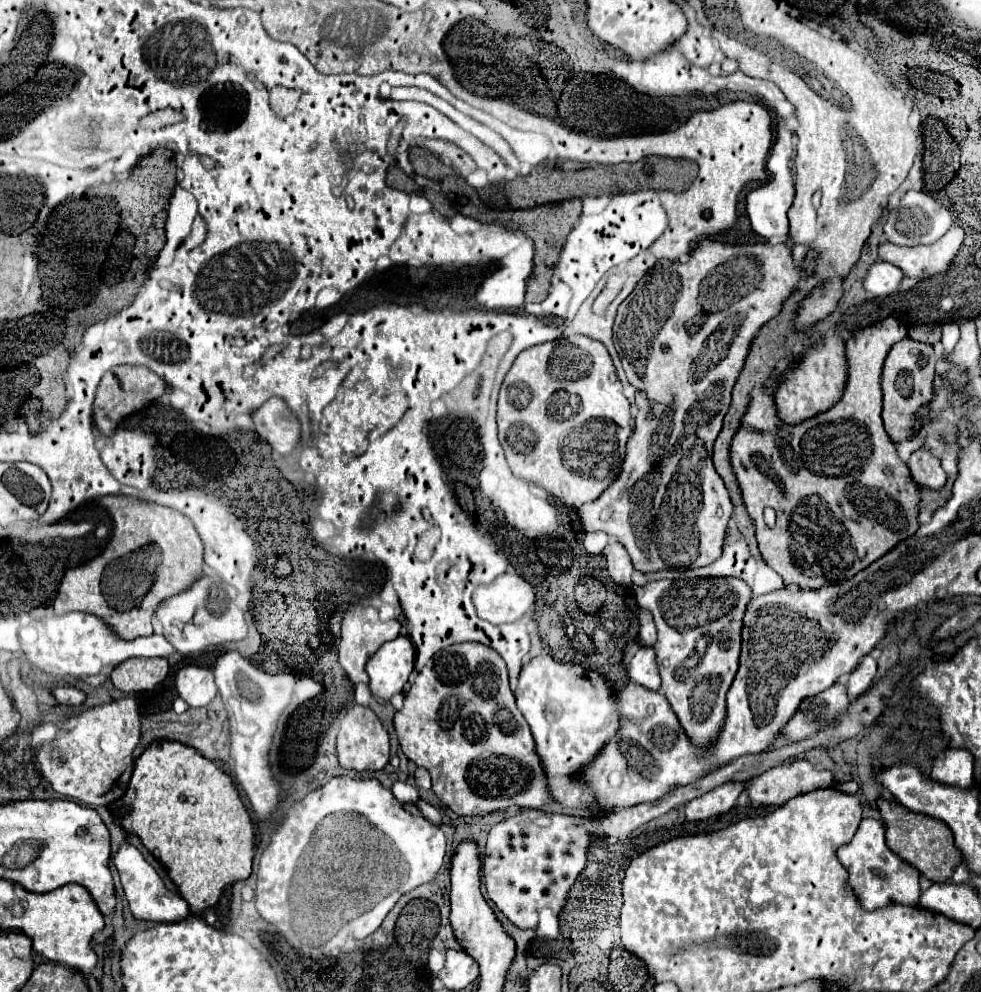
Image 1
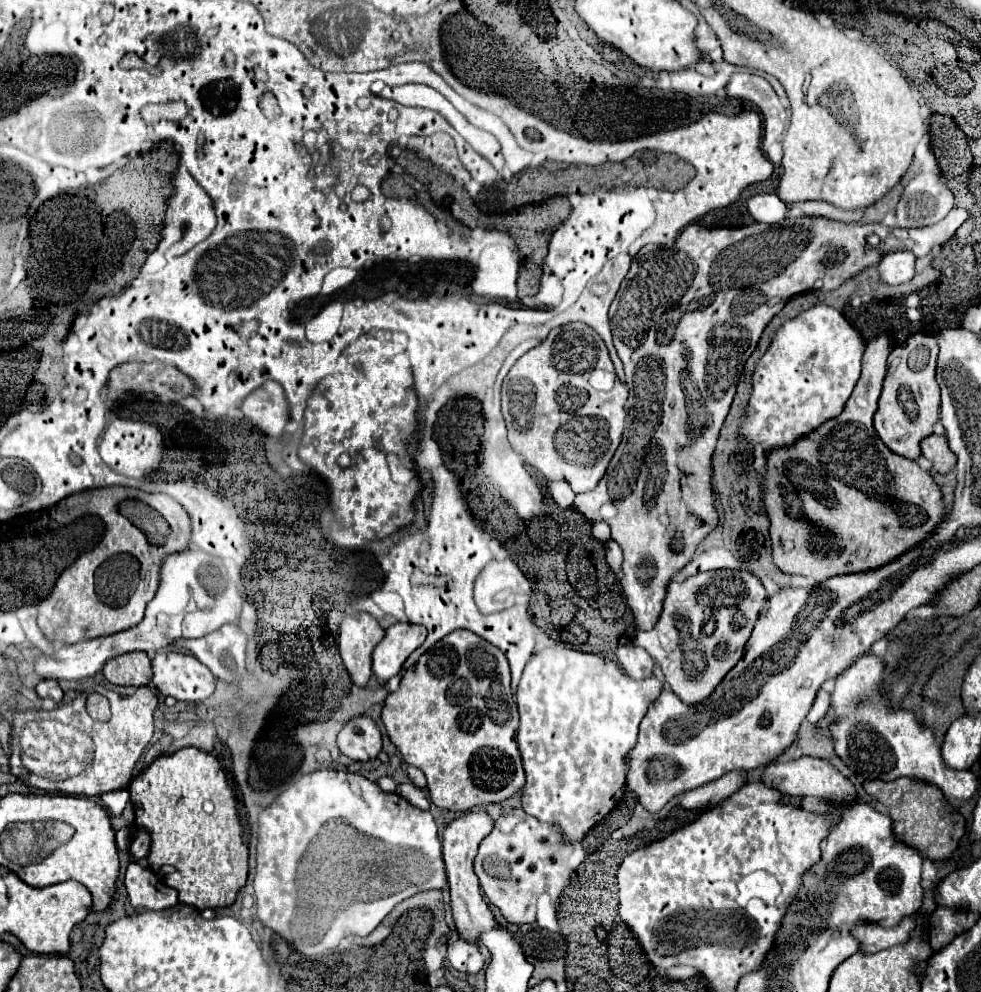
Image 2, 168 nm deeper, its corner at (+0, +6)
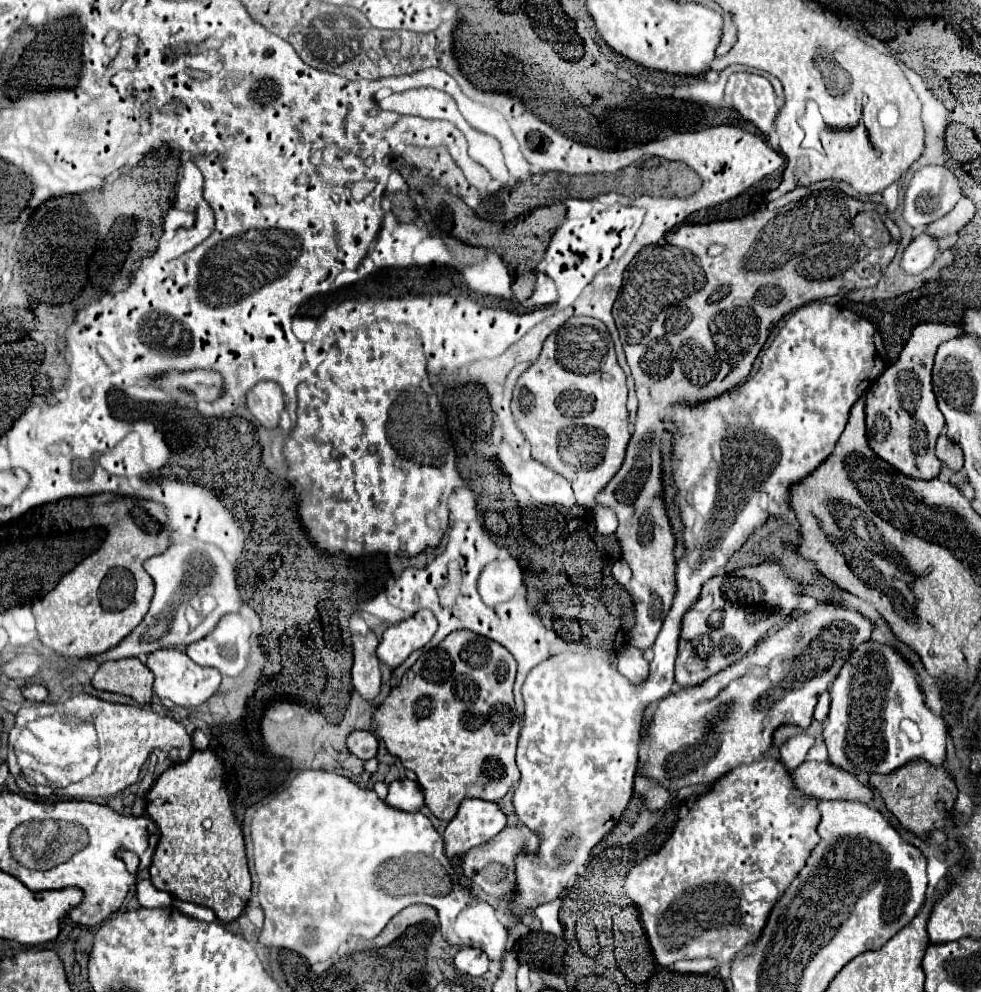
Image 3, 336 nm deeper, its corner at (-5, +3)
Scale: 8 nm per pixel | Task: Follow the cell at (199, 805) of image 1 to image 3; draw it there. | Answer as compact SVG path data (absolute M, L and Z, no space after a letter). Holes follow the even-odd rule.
M209 749L194 751L186 763L172 765L158 777L148 793L146 809L162 835L150 865L152 885L180 901L210 907L218 921L230 923L242 915L250 899L252 879L242 829L230 809L222 774L223 765L215 753ZM156 797L166 799L166 803L154 805ZM206 819L212 819L212 827L208 827Z

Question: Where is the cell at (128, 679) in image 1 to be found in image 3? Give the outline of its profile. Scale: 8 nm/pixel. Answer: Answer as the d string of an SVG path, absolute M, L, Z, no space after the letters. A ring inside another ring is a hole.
M118 659L102 663L92 677L92 687L132 697L138 703L152 699L152 671L140 659Z

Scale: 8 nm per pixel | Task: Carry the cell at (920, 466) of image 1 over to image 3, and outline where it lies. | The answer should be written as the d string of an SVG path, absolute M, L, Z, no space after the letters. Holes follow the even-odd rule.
M940 435L940 437L938 437L936 455L938 455L938 459L940 459L946 467L950 467L950 469L954 469L954 471L960 471L962 465L964 465L964 453L962 453L960 445L956 445L954 441L950 441L946 435Z

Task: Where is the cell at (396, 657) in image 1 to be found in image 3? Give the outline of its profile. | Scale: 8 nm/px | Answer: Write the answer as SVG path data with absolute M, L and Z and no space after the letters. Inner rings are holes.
M420 609L412 617L390 625L378 645L380 661L390 669L396 669L412 651L424 647L436 633L436 629L438 621L430 609Z

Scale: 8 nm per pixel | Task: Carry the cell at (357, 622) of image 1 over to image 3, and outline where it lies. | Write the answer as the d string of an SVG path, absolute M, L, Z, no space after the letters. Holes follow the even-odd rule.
M370 631L368 635L352 635L354 647L354 667L352 685L366 699L374 699L380 693L380 661L376 657L378 639Z

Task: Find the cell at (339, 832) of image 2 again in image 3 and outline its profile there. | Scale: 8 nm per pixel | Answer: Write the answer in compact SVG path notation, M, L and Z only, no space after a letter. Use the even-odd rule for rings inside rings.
M306 769L306 771L300 771L292 779L292 783L288 785L288 789L284 789L284 791L283 789L276 789L274 791L274 797L270 793L270 797L266 797L266 799L262 799L262 801L256 803L256 807L256 813L254 813L252 825L250 825L250 834L252 843L254 843L254 869L256 869L256 875L258 875L258 899L260 899L260 905L264 909L264 917L266 917L264 919L264 927L260 931L260 939L258 939L260 945L264 945L268 949L272 949L274 945L280 947L280 949L292 949L294 953L306 957L310 965L328 963L336 955L340 943L348 941L350 937L374 939L396 913L400 913L404 907L416 903L416 897L432 897L432 907L438 913L438 921L440 921L440 927L442 927L442 937L444 937L444 941L448 945L456 945L456 947L478 947L492 961L500 961L504 957L506 943L508 943L508 929L506 929L506 925L496 917L494 909L486 901L482 901L476 893L472 893L470 889L466 889L462 885L458 873L454 871L450 859L444 853L444 841L442 841L442 837L432 827L432 823L430 823L430 819L426 815L398 811L398 809L386 805L382 799L378 799L378 795L374 791L360 789L350 779L346 779L342 775L336 775L332 771L324 771L324 769Z

